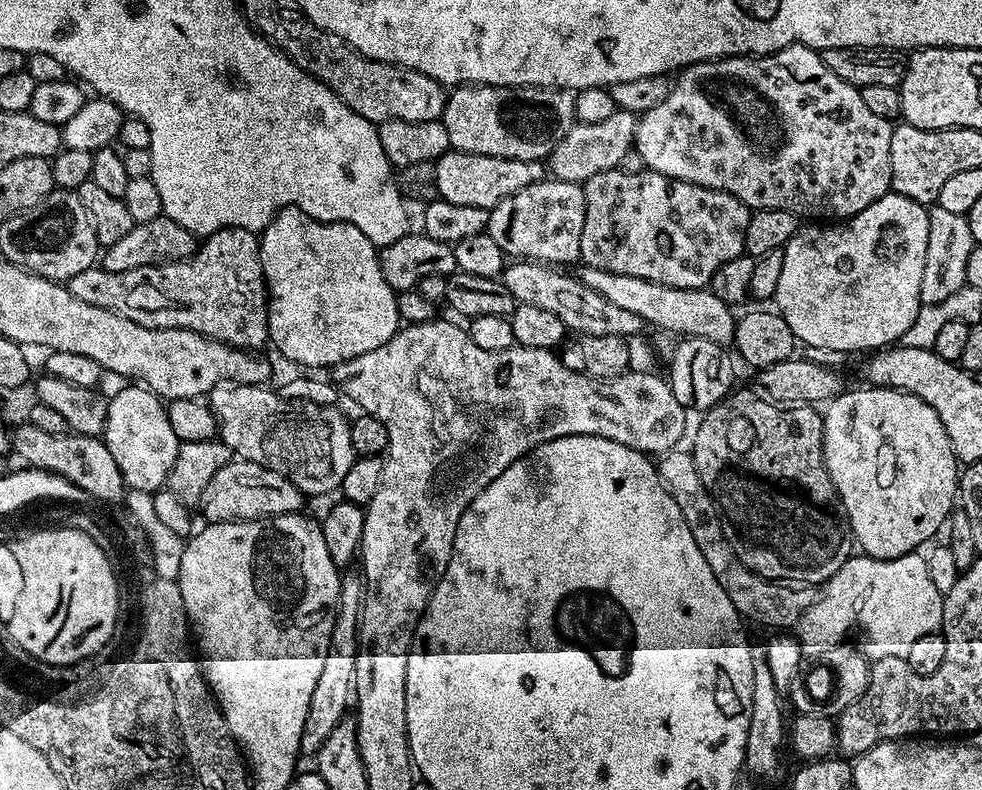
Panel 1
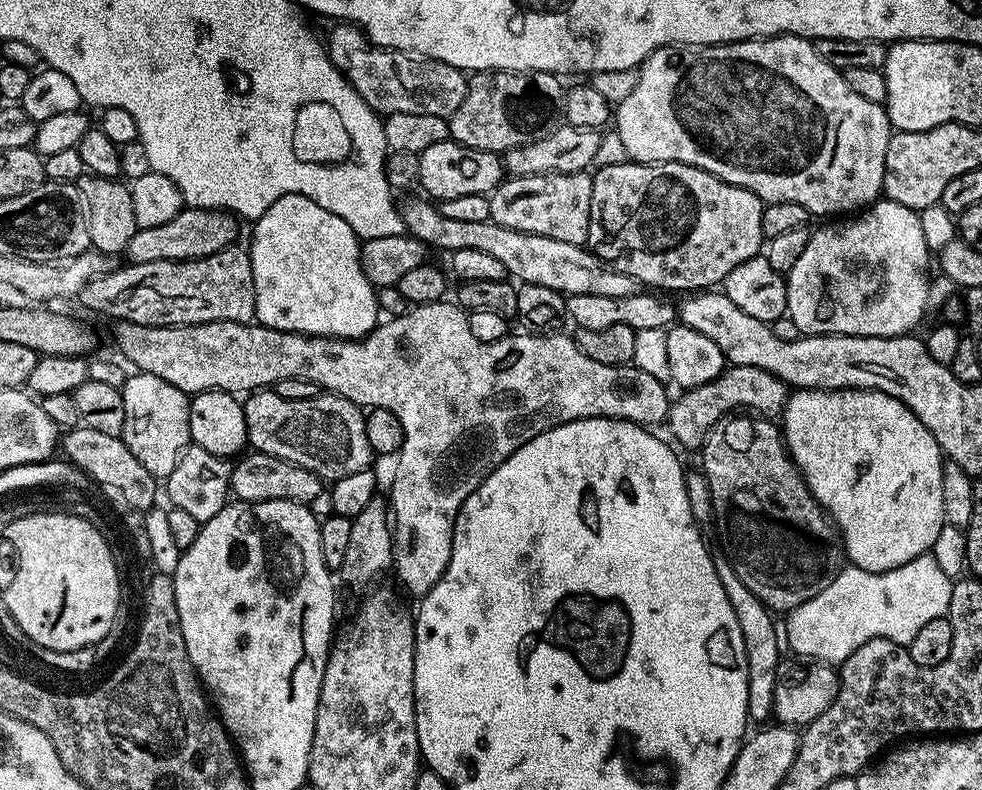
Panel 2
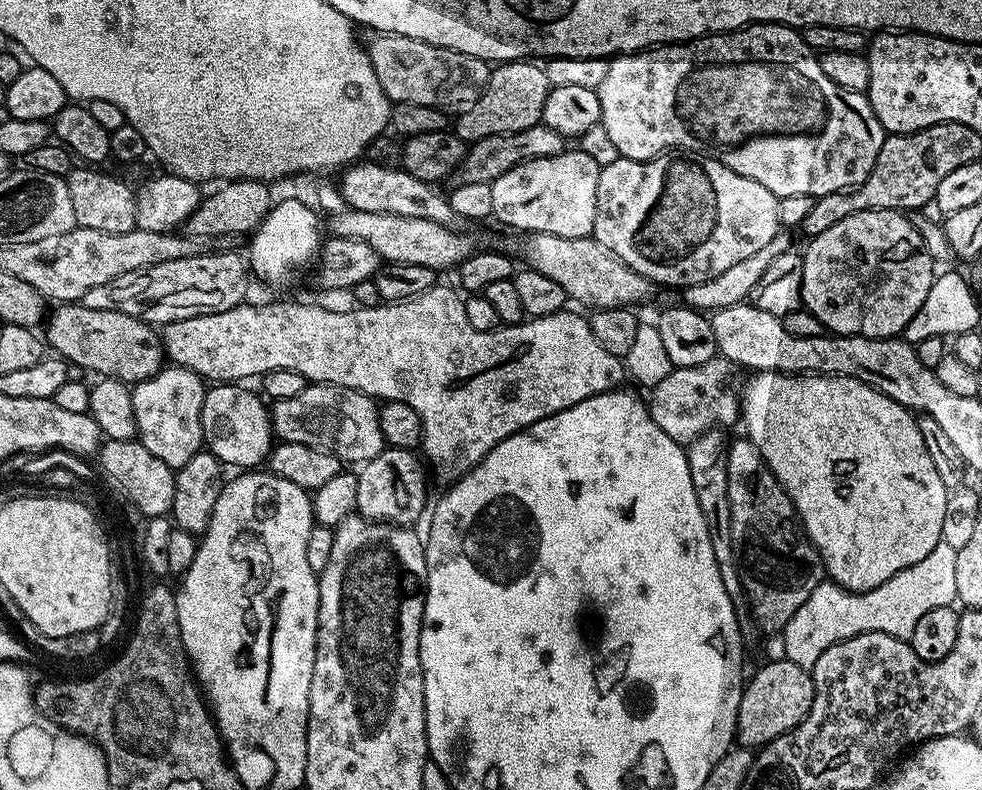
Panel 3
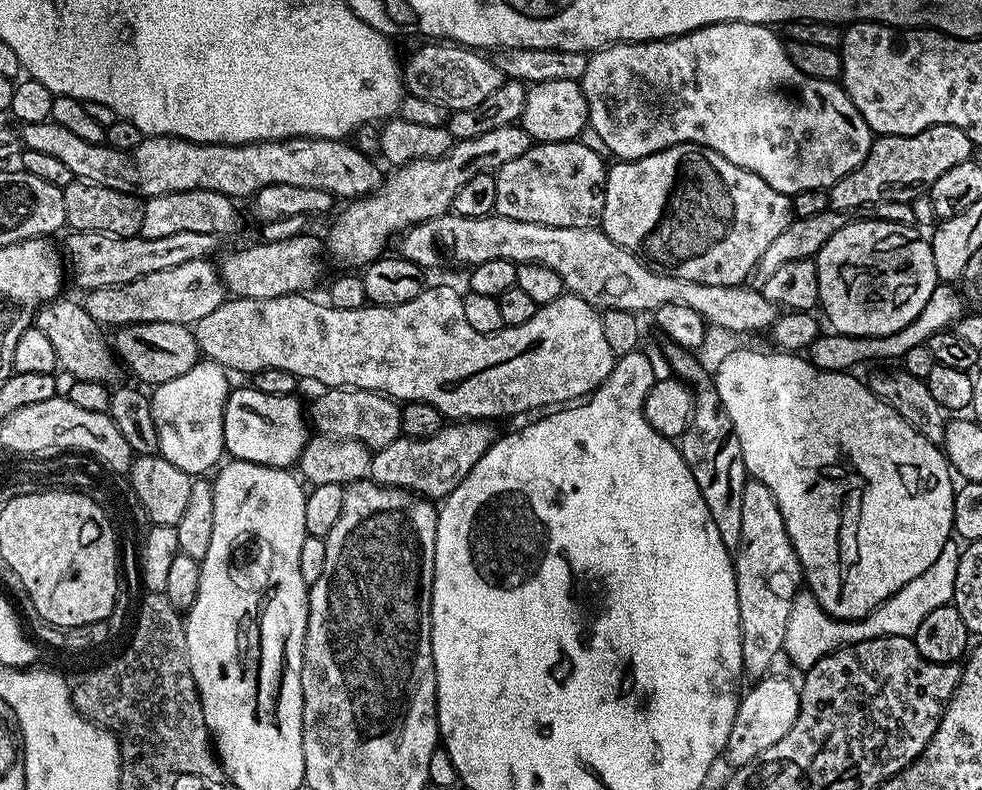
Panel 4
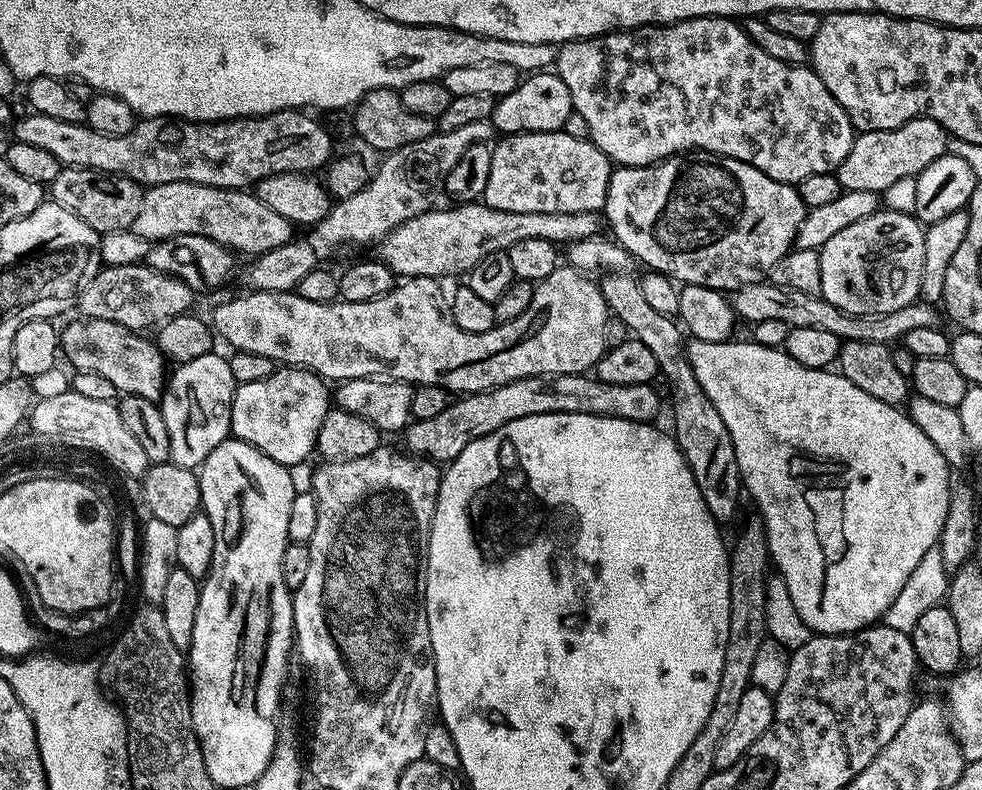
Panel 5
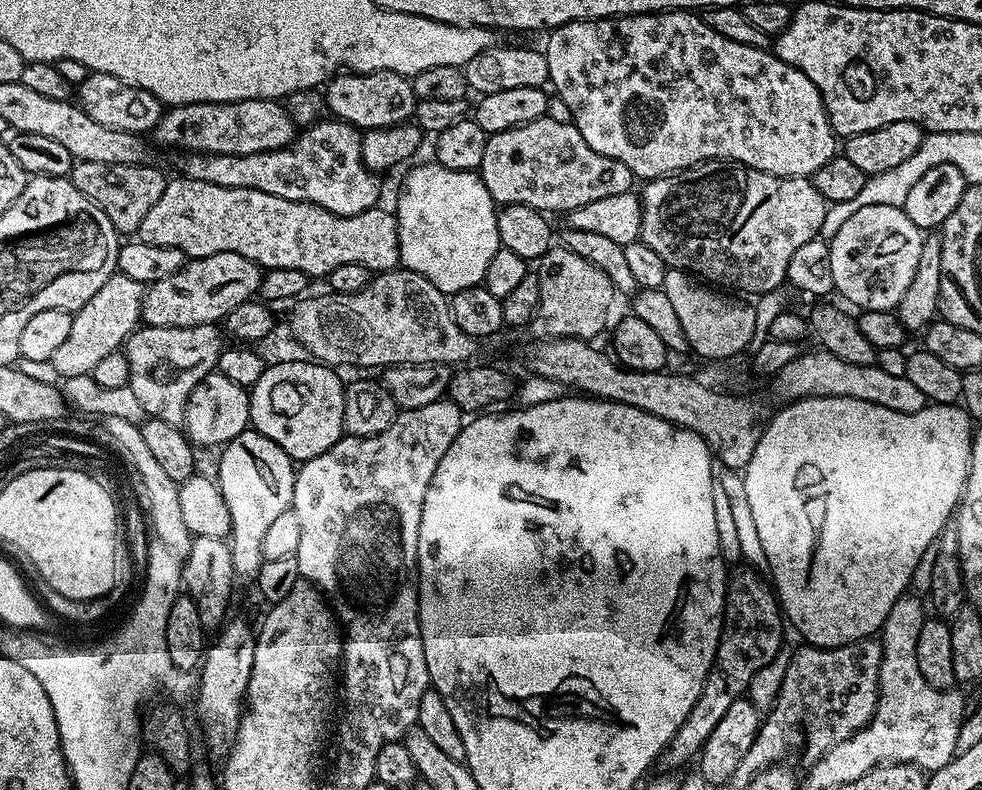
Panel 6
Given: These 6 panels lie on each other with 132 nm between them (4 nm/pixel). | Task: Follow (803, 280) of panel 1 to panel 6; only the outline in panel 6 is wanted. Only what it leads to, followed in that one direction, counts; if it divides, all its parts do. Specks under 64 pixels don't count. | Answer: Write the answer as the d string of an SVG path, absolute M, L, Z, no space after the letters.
M862 206L858 214L853 214L846 218L846 222L842 222L842 230L838 230L838 234L830 240L830 274L834 274L835 291L841 292L850 303L857 304L857 309L865 312L895 309L918 270L918 254L922 254L924 238L925 233L914 226L914 222L910 222L903 208Z

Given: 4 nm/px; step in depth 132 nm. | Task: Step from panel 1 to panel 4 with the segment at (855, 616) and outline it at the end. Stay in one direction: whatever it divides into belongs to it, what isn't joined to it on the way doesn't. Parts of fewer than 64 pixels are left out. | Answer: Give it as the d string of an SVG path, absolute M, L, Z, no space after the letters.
M952 542L945 544L944 549L934 558L931 566L922 570L918 578L906 582L902 590L894 593L885 604L877 605L876 609L861 620L835 620L821 608L820 603L807 590L801 590L797 596L793 595L788 605L783 655L785 657L788 655L788 660L794 667L807 670L825 652L831 652L832 649L845 644L856 644L858 641L878 636L915 637L919 623L926 614L930 614L930 610L952 603L954 574L958 574L961 553L961 549L955 548L954 544Z

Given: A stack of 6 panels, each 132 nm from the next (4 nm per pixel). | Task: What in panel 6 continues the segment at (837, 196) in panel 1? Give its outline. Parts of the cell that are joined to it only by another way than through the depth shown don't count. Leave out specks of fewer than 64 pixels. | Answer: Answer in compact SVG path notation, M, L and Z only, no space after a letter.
M673 10L671 12L647 12L637 16L613 16L602 20L575 20L551 29L547 33L548 45L542 51L548 63L548 79L555 95L570 106L571 123L586 138L586 146L598 150L606 158L614 158L631 170L633 177L644 176L645 181L658 176L668 176L672 172L680 172L684 168L692 168L705 160L732 160L736 164L744 164L747 168L762 170L775 176L811 176L838 152L838 137L828 121L828 111L820 97L818 86L802 74L794 66L782 62L771 51L754 46L742 46L738 42L730 42L718 30L710 30L710 26L695 11Z

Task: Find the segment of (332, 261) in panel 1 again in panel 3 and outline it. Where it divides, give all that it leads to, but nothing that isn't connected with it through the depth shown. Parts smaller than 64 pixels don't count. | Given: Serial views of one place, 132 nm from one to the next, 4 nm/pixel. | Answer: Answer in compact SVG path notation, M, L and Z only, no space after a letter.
M287 200L281 204L276 204L268 212L268 216L260 223L260 227L256 229L252 240L252 260L250 256L250 268L260 280L265 280L268 284L280 288L283 284L288 284L292 280L292 275L299 268L304 268L312 259L314 261L321 255L322 237L320 238L320 220L317 209L310 206L302 206L302 202L295 200Z

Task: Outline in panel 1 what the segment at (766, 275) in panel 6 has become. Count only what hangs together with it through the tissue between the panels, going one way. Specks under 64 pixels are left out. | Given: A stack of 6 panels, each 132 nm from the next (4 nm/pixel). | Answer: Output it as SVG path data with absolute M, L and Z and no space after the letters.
M611 168L610 171L602 174L594 174L594 178L585 180L582 187L586 198L586 218L582 222L580 260L589 268L610 270L614 274L630 274L630 278L646 278L650 282L658 282L662 286L703 288L711 285L718 266L726 266L726 262L745 255L744 239L746 238L746 222L750 215L750 209L737 196L732 196L728 192L719 192L717 188L703 188L685 180L675 180L666 174L658 174L651 170L622 172L619 168Z

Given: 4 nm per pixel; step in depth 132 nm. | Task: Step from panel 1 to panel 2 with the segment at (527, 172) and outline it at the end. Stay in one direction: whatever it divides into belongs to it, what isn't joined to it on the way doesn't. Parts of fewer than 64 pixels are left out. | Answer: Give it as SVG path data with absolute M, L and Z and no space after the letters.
M451 138L429 146L427 150L422 150L419 158L419 187L424 188L425 197L436 202L450 198L462 198L465 194L488 196L506 176L504 161L497 153L474 150L470 146L462 146Z

